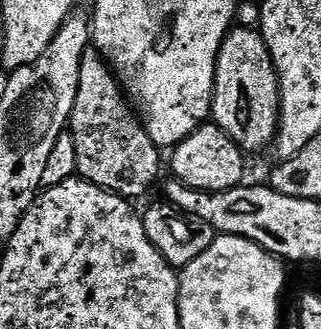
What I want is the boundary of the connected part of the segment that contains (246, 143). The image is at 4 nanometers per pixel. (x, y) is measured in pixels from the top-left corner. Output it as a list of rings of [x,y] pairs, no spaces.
[[[234,27],[218,52],[212,123],[246,153],[261,152],[276,141],[281,121],[280,82],[260,31]]]

